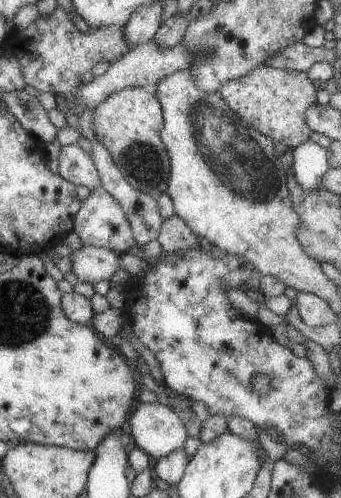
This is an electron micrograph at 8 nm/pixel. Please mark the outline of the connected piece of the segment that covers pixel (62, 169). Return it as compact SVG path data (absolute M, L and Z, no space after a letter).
M77 145L63 146L54 154L57 173L73 185L82 185L89 190L101 186L92 154Z

